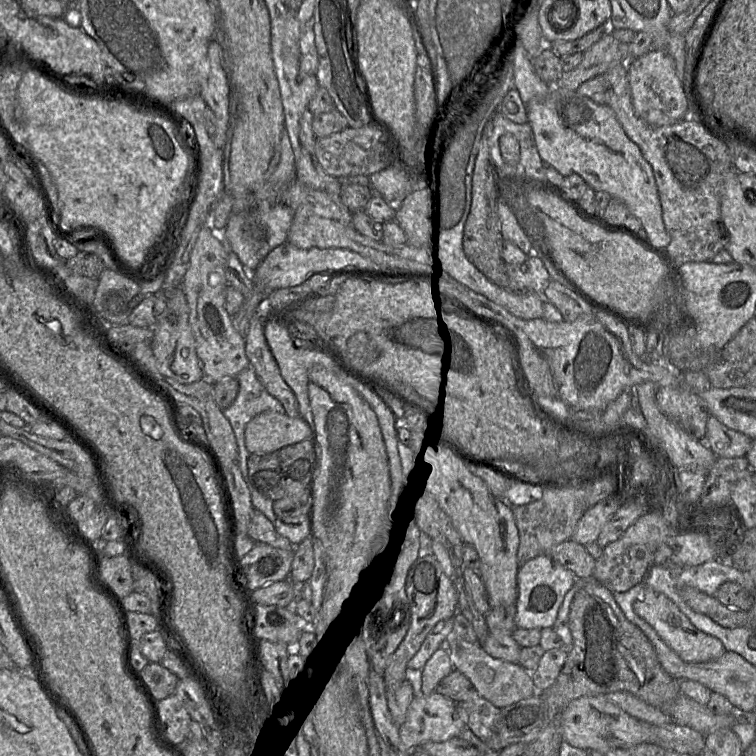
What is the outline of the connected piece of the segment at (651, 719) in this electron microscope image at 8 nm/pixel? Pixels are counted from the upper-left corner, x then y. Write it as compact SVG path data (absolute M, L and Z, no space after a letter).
M617 691L605 694L605 698L620 707L623 711L643 722L653 726L661 727L666 724L675 723L671 717L663 713L635 695L626 691Z

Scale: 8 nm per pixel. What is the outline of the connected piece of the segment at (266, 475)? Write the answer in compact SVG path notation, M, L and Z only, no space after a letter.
M308 440L286 446L270 454L250 454L247 465L248 481L251 487L273 502L285 495L302 495L303 491L309 489L309 487L311 493L315 454Z

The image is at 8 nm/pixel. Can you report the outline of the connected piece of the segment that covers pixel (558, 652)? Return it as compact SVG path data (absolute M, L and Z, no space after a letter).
M564 646L545 651L537 668L531 672L536 691L544 691L554 684L564 667L570 649L571 646Z

